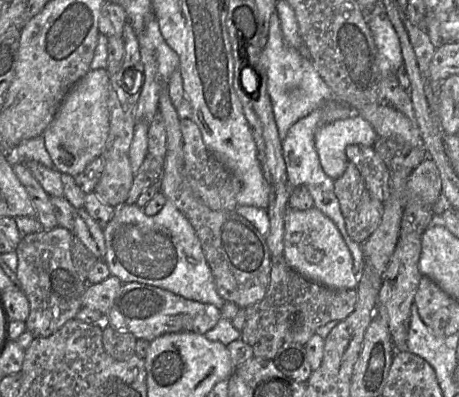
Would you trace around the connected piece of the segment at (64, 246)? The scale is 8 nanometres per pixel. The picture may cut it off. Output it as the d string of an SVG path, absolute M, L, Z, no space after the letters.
M57 226L51 230L40 230L21 237L17 248L16 276L20 289L29 301L29 315L25 320L26 331L34 338L48 337L66 322L75 319L82 308L82 297L86 289L72 263L70 240L72 232Z

